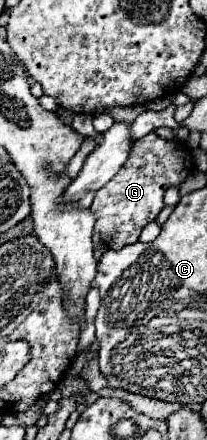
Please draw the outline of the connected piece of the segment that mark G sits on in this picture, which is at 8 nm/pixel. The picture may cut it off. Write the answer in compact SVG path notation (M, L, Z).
M148 133L134 143L134 151L126 165L116 173L102 189L96 191L92 213L96 215L96 233L110 249L122 249L138 241L140 231L158 217L164 207L164 191L172 185L180 185L190 169L190 149L174 139L162 139L156 133Z

